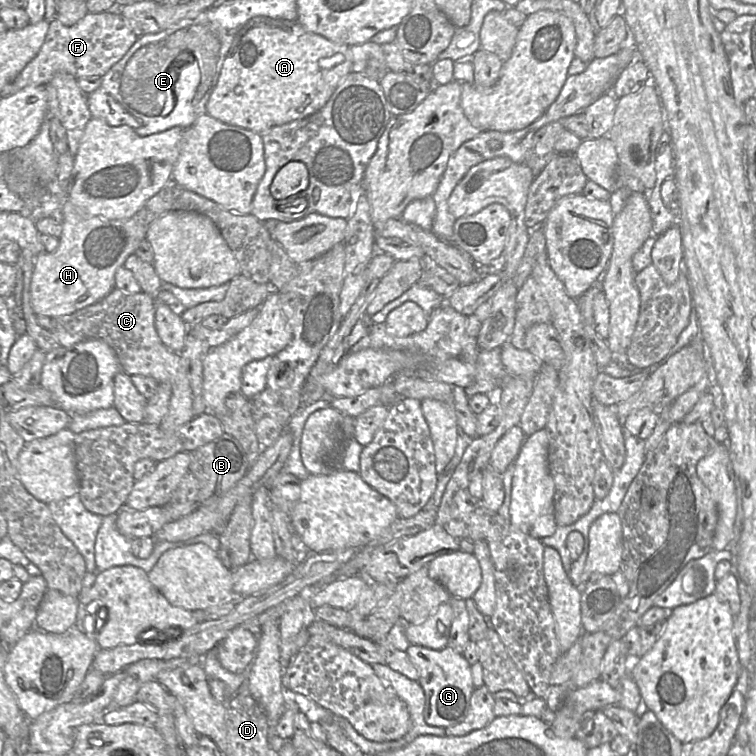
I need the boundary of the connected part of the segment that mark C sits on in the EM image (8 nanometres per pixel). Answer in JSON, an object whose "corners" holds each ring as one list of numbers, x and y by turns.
{"corners":[[114,287,96,303,51,321,50,333,64,348,88,340,106,343,115,353,120,370,131,376,145,376,158,383,171,386,171,399,167,415,159,427,168,432,189,423,193,418,193,393,188,376,182,366,180,354,170,351,161,341,155,328,156,300,143,291,126,293]]}

